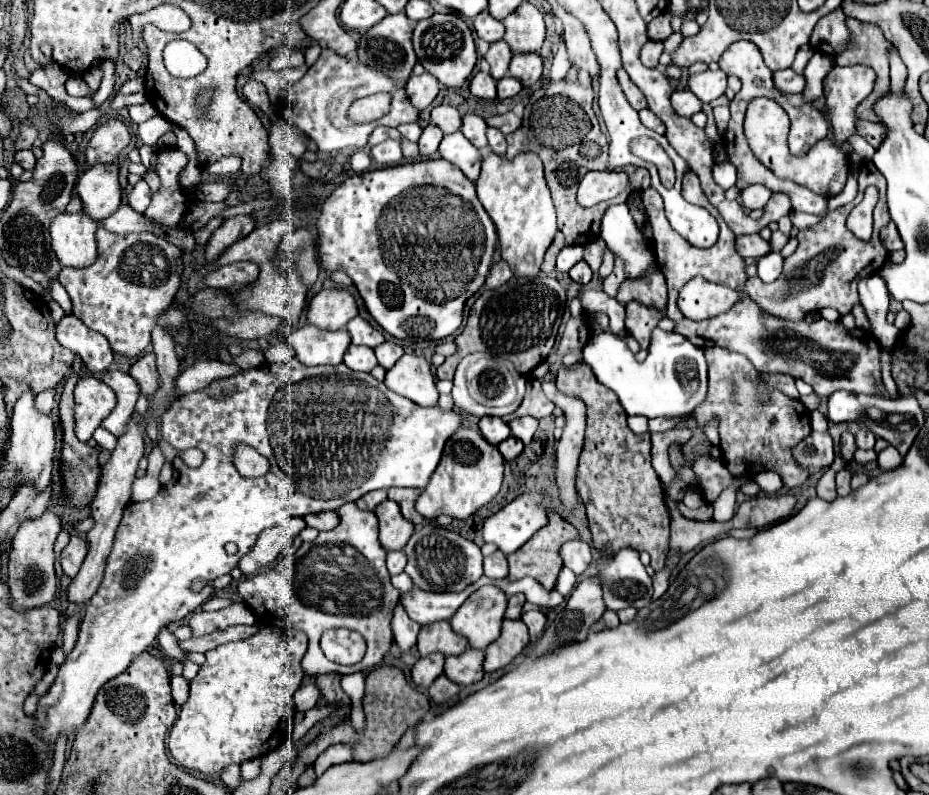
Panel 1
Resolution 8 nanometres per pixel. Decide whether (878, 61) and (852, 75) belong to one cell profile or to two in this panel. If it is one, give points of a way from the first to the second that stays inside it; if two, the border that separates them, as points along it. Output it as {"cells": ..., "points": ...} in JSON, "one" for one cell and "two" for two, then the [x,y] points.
{"cells":"two","points":[[834,65],[844,67],[865,65],[870,66],[870,69],[875,71],[876,78],[873,91],[855,110],[858,119]]}

